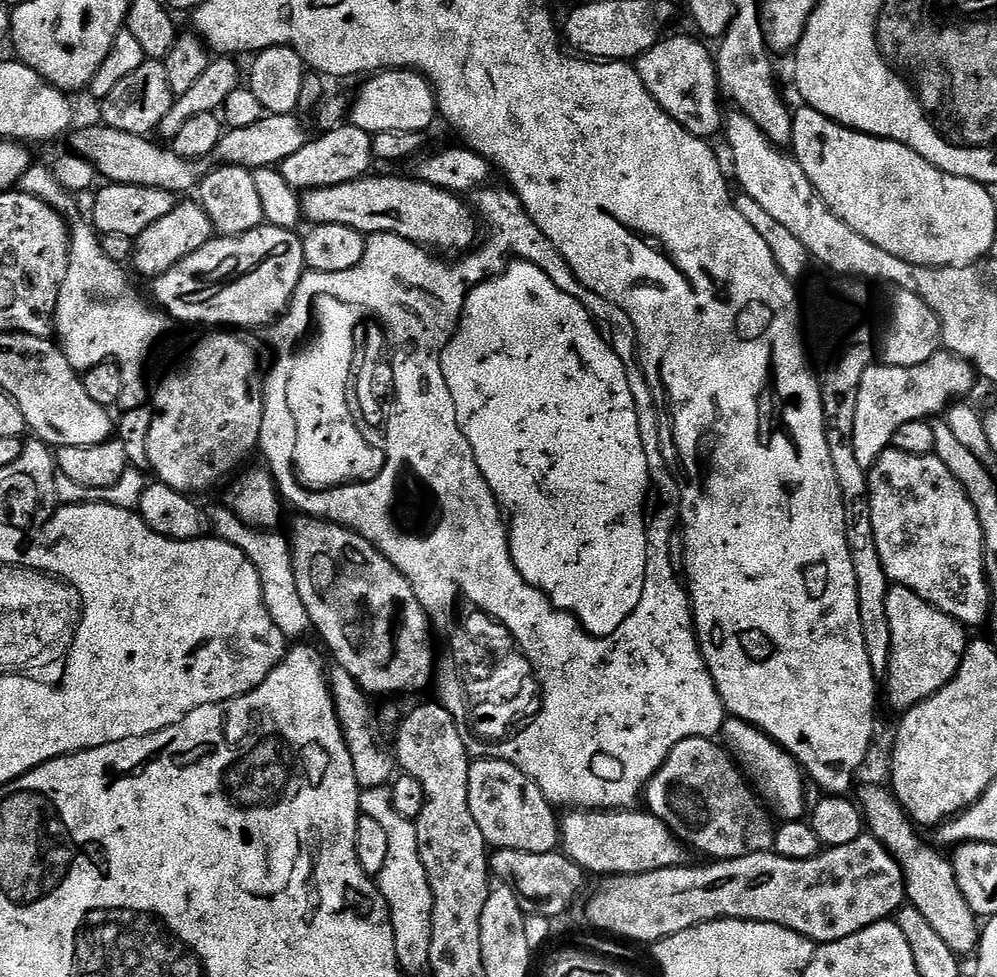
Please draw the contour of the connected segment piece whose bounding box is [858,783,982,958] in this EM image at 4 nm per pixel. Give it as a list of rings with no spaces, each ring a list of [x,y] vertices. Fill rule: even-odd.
[[[880,784],[859,785],[858,803],[864,813],[867,835],[873,836],[881,846],[898,862],[904,875],[906,900],[911,907],[918,909],[926,917],[926,922],[934,926],[934,931],[941,936],[942,942],[950,946],[957,957],[971,957],[980,942],[981,921],[970,908],[962,889],[955,878],[955,866],[946,855],[942,856],[931,843],[923,844],[916,837],[917,825],[903,806],[896,801],[896,794],[891,787]]]

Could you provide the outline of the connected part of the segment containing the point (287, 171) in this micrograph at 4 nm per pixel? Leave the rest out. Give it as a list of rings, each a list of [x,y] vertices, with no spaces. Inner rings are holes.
[[[345,122],[338,128],[329,128],[319,133],[321,136],[309,139],[307,144],[298,150],[298,154],[290,154],[278,165],[282,178],[295,190],[310,188],[325,188],[338,186],[346,182],[362,180],[369,175],[371,164],[374,164],[372,153],[373,133],[358,130],[350,122]]]

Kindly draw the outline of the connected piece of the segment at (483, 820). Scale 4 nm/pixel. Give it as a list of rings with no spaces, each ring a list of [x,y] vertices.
[[[473,759],[470,770],[470,814],[478,822],[478,830],[493,849],[526,850],[532,854],[544,840],[540,832],[555,833],[557,821],[552,821],[553,805],[541,794],[530,778],[510,762],[496,759]]]

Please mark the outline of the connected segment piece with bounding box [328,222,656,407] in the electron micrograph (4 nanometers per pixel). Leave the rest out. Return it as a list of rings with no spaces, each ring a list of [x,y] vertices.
[[[526,222],[506,224],[506,228],[498,232],[498,240],[494,240],[492,246],[481,243],[463,258],[457,259],[460,260],[457,264],[443,264],[442,261],[435,260],[440,258],[433,255],[429,249],[422,248],[401,236],[395,236],[389,232],[371,233],[364,242],[362,262],[358,262],[358,266],[350,270],[342,270],[336,274],[336,280],[328,284],[328,292],[336,292],[336,298],[345,302],[348,300],[348,288],[352,288],[352,302],[349,306],[364,312],[365,310],[373,312],[373,317],[377,321],[383,316],[394,316],[400,308],[400,302],[414,304],[420,316],[432,316],[432,314],[444,316],[442,320],[448,320],[448,322],[442,322],[440,336],[448,336],[448,332],[452,332],[452,324],[456,324],[456,312],[460,312],[460,300],[464,300],[464,284],[468,284],[468,280],[480,280],[480,276],[488,276],[488,272],[496,272],[496,268],[500,268],[500,252],[520,252],[520,256],[532,256],[536,264],[544,264],[544,268],[552,272],[552,280],[556,280],[560,288],[568,288],[568,292],[576,292],[576,296],[580,296],[580,300],[584,300],[584,304],[592,308],[592,316],[600,320],[600,328],[604,328],[604,336],[608,336],[608,340],[616,344],[616,352],[620,352],[620,356],[624,356],[624,364],[628,364],[628,376],[632,376],[632,392],[636,392],[636,407],[640,404],[656,404],[644,372],[640,368],[636,331],[628,315],[597,292],[582,286],[582,282],[578,282],[578,278],[572,273],[557,248],[543,234],[538,234],[538,230],[524,228],[522,224]]]

